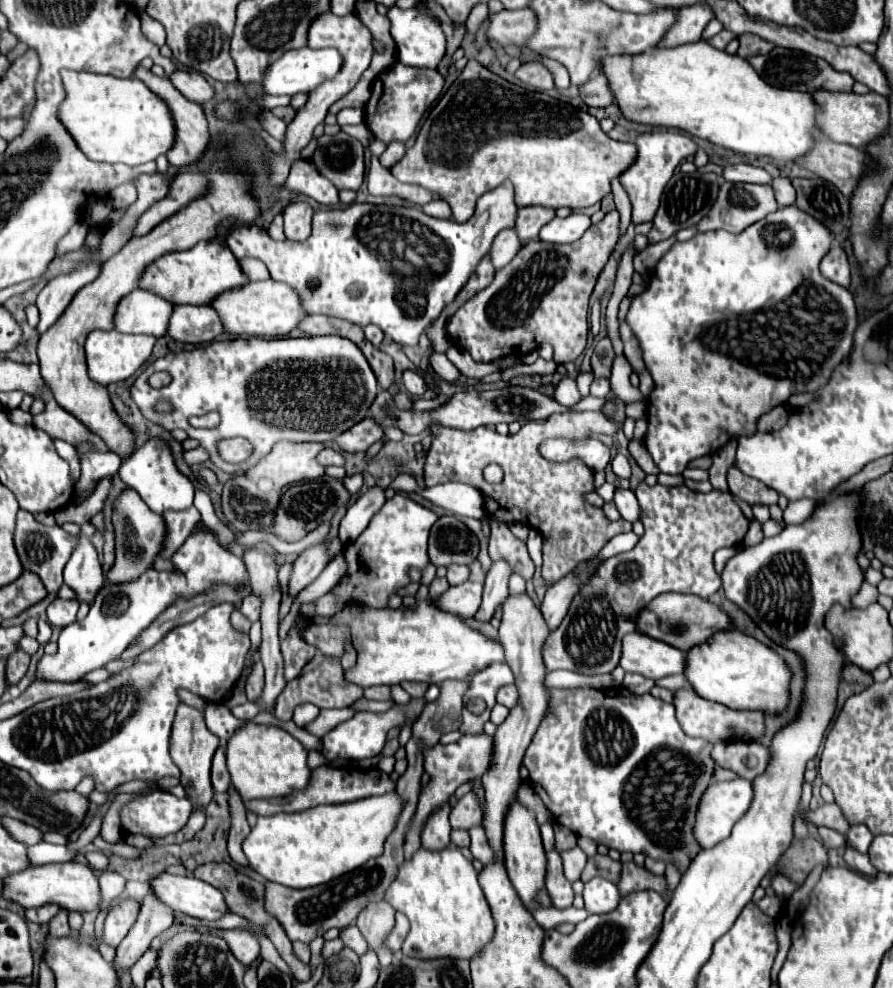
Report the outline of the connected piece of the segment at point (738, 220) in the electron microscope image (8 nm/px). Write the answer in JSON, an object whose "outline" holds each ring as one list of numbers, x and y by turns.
{"outline":[[725,181,719,189,719,197,713,203,711,211,699,221,699,225,695,225,695,229,697,229,697,233,715,231,715,229,725,229,729,233,741,233,749,225,761,221,765,215,769,215,777,209,779,209,779,205,775,201,771,185,749,185,749,183,727,183]]}

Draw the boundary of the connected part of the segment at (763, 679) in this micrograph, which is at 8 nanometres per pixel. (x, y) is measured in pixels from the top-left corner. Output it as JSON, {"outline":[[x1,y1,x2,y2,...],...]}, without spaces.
{"outline":[[737,629,715,631,707,643,691,647,685,657,685,677,695,693,707,701,717,701,731,709,761,709,765,713,779,713,787,707,791,671,785,661,773,649]]}

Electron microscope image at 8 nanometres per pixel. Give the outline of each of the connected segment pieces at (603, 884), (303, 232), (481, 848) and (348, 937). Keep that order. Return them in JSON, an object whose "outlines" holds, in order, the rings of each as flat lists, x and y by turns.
{"outlines":[[[595,877,585,883,583,899,585,899,585,911,589,915,593,915,593,913,603,915,603,913,615,911,621,895,619,895,615,883,607,881,603,877]],[[295,201,289,203,283,211,285,217,285,235,287,239,301,241,307,239,311,233,311,217,313,217,313,207,305,201]],[[471,827,469,829,471,833,471,853,477,861,481,861,483,865,493,865,497,861,491,845,489,845,489,839,483,831,483,827]],[[349,925,349,927,341,929,341,939,343,939,343,943,345,943,347,947,351,947,359,957,365,955,365,951,367,951,367,941,363,939,363,935,359,933,359,929,357,929,355,925]]]}

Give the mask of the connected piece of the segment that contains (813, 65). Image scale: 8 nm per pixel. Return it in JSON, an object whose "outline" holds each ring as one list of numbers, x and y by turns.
{"outline":[[775,47,769,55,751,57,749,63,763,77,763,81,767,81,769,85,779,87,779,89,793,89,793,91,813,93,817,89,825,89,825,91,851,91,851,87,853,87,851,75,835,71,833,65,829,65,825,59,809,55,809,53,803,53,803,51]]}

